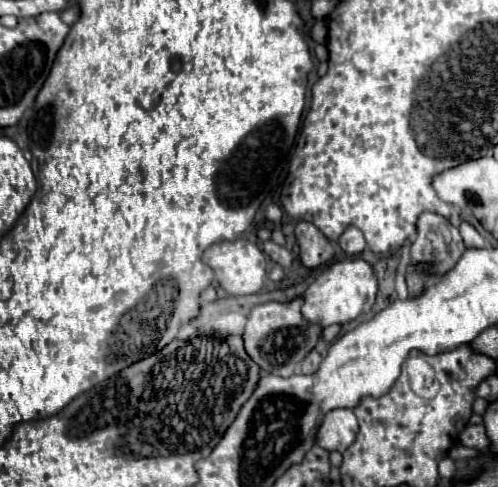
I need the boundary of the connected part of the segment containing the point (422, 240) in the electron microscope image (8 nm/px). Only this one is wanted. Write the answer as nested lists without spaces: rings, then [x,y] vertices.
[[[425,211],[417,219],[417,237],[411,243],[411,263],[429,263],[435,275],[447,273],[461,253],[465,251],[463,239],[443,215]]]

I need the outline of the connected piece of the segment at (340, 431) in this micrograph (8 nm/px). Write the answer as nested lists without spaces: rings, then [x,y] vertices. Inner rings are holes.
[[[333,409],[323,417],[317,431],[317,445],[327,451],[343,453],[355,439],[359,425],[351,409]]]

